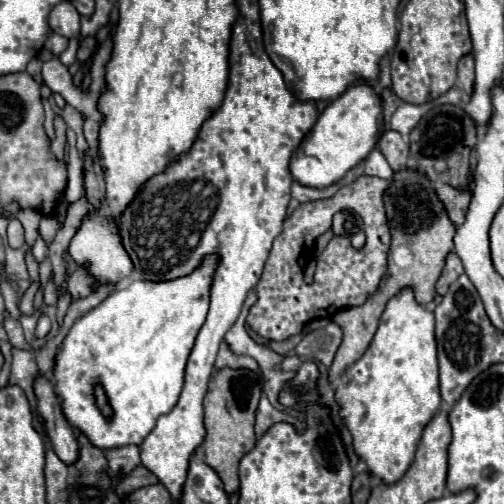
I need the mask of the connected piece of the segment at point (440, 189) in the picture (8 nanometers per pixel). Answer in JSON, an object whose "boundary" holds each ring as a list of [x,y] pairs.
{"boundary":[[[442,184],[442,186],[436,186],[436,196],[442,200],[446,212],[448,212],[448,218],[452,220],[452,224],[460,226],[466,218],[466,212],[468,212],[468,204],[470,204],[470,192],[460,192],[448,184]]]}

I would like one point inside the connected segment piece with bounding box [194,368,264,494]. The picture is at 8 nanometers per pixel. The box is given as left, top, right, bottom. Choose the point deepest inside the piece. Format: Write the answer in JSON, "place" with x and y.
{"place":[230,404]}

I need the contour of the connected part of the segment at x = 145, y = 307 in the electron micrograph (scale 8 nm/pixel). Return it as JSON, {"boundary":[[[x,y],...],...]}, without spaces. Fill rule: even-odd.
{"boundary":[[[206,256],[200,268],[196,268],[190,276],[178,278],[174,282],[138,280],[132,282],[128,288],[114,290],[104,302],[86,312],[70,328],[68,336],[62,342],[62,348],[58,348],[56,352],[52,378],[56,394],[62,400],[64,418],[70,422],[70,426],[82,432],[92,446],[102,450],[112,450],[128,444],[138,446],[144,440],[144,436],[152,432],[158,416],[168,414],[176,406],[176,400],[184,384],[186,360],[194,346],[196,334],[202,328],[208,314],[210,284],[216,262],[216,256]],[[98,384],[104,388],[104,394],[112,408],[112,416],[102,416],[102,412],[96,406],[94,388]]]}

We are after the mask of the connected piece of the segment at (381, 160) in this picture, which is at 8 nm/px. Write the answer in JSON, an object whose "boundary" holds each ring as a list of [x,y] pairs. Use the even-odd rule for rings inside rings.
{"boundary":[[[374,148],[366,158],[366,176],[380,176],[380,178],[392,178],[392,168],[388,166],[386,158],[378,148]]]}

